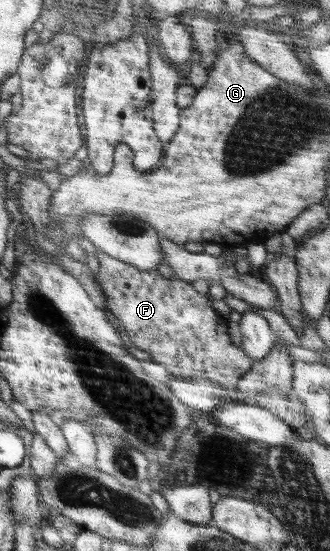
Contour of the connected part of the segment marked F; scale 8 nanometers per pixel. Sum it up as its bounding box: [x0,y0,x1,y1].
[77,236,253,390]

